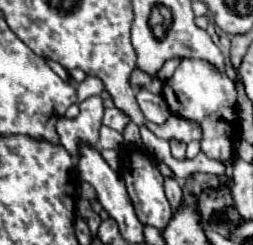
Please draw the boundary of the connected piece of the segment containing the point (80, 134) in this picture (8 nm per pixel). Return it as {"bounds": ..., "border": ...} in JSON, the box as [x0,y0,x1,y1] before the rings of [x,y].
{"bounds":[56,95,102,159],"border":[[[92,95],[80,103],[80,115],[76,119],[64,121],[64,117],[56,123],[56,133],[60,137],[60,145],[76,159],[78,157],[78,143],[86,141],[88,145],[98,143],[98,129],[102,125],[102,97]]]}

